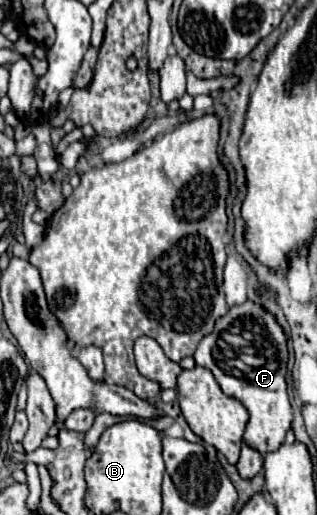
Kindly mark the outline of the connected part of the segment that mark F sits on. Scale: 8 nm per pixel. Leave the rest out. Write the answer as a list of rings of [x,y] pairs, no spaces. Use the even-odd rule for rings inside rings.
[[[253,300],[231,306],[229,312],[215,322],[215,330],[199,342],[193,358],[197,366],[205,366],[213,372],[227,396],[241,400],[241,404],[247,408],[251,418],[245,428],[247,444],[257,448],[261,454],[277,450],[277,446],[285,442],[291,428],[293,408],[285,382],[289,360],[287,336],[275,322],[273,314]],[[253,316],[265,320],[265,326],[253,326]]]

